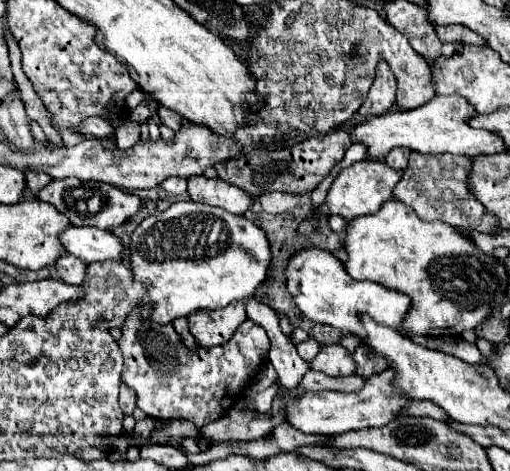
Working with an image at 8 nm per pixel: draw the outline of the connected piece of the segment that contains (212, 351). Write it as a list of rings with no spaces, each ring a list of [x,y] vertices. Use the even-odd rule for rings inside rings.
[[[137,307],[125,319],[121,331],[123,331],[123,335],[119,339],[119,347],[123,353],[123,383],[135,391],[137,407],[153,419],[161,419],[161,421],[189,419],[189,421],[197,423],[197,427],[221,419],[241,399],[241,393],[251,385],[253,377],[263,367],[265,355],[269,351],[269,337],[265,333],[265,329],[261,325],[253,323],[251,319],[247,319],[239,325],[239,329],[223,345],[223,349],[221,347],[209,347],[209,349],[195,347],[195,351],[187,349],[181,343],[179,335],[175,333],[171,323],[167,323],[167,325],[149,323],[149,311],[145,311],[145,307]]]

